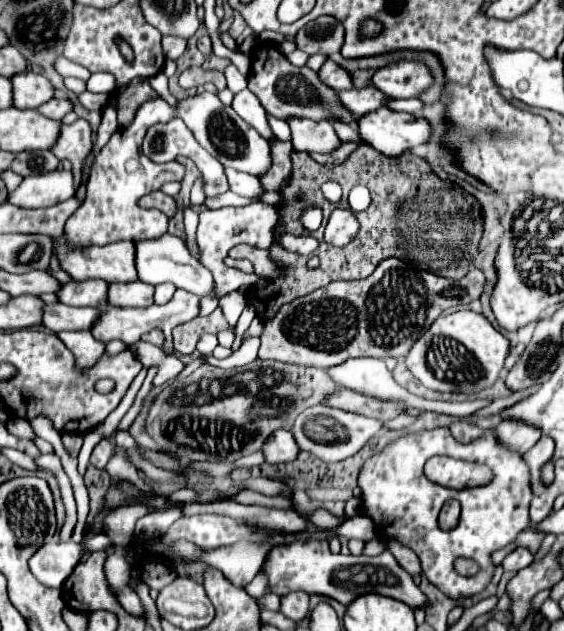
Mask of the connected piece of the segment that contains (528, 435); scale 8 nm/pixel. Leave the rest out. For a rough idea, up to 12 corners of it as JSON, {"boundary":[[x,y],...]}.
{"boundary":[[503,419],[497,437],[503,445],[525,453],[541,429],[517,419]]}

